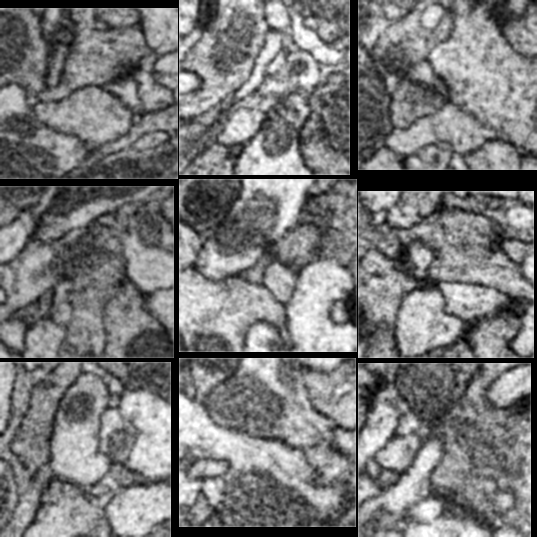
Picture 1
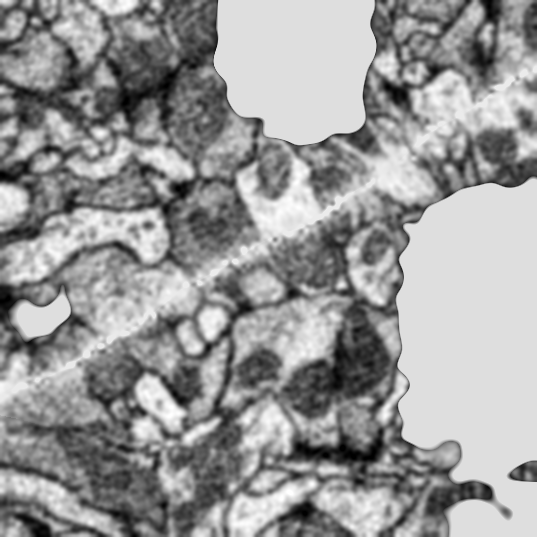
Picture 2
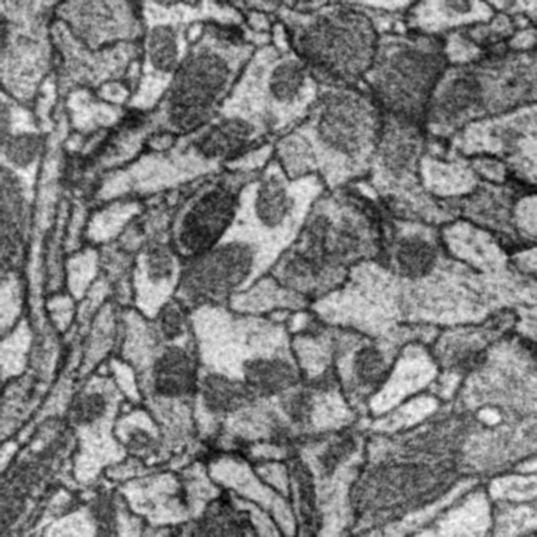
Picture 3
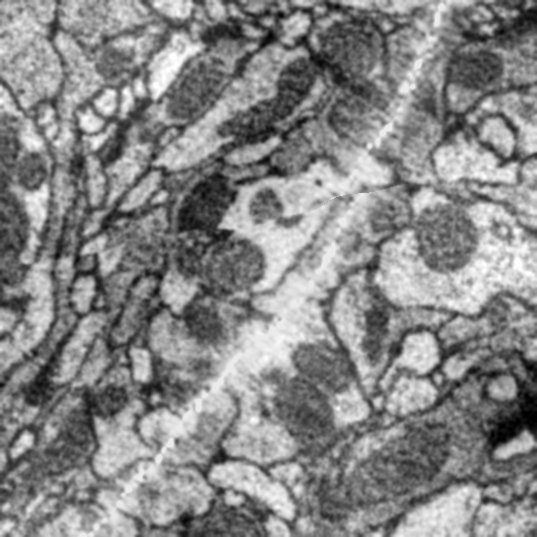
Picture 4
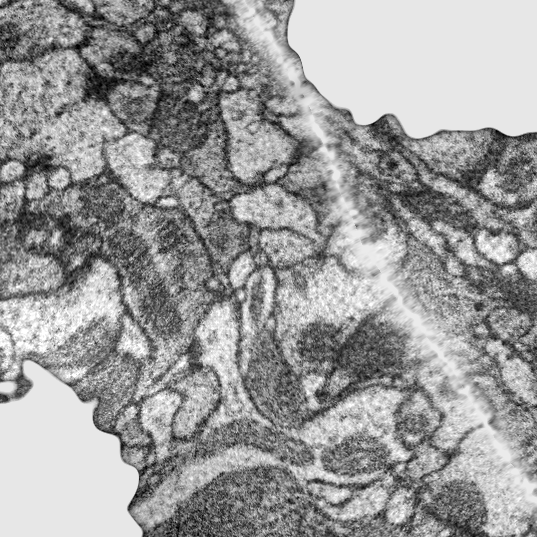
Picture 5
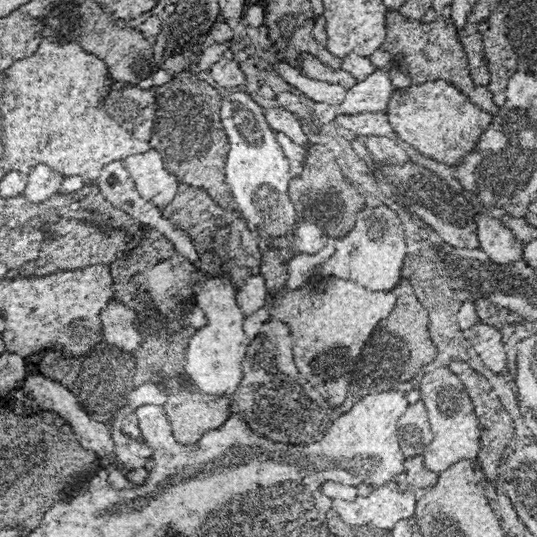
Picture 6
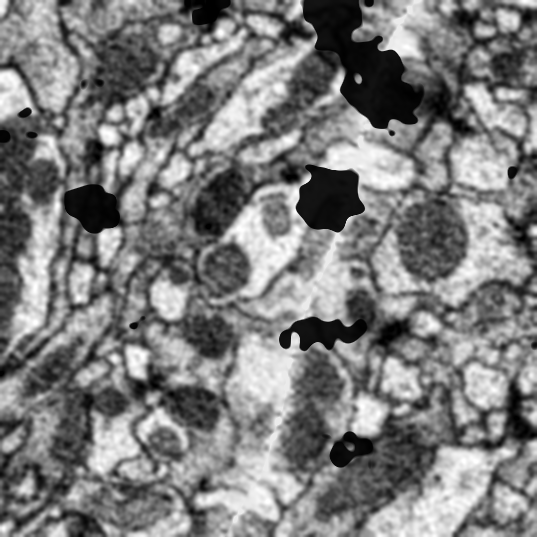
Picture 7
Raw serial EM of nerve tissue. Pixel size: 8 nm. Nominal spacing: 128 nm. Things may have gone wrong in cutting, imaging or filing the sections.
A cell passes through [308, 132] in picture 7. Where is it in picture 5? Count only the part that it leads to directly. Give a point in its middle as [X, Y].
[190, 136]

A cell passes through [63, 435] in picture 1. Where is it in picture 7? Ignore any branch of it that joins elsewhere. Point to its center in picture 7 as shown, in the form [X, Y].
[116, 403]

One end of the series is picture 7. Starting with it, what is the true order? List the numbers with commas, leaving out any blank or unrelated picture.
7, 4, 3, 2, 1, 6, 5

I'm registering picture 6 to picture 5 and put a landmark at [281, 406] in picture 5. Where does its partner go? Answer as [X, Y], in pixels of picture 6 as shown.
[298, 422]

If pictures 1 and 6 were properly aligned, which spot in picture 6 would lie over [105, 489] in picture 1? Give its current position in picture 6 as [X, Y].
[419, 479]

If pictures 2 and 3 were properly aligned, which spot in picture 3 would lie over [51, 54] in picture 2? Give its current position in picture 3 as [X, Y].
[490, 74]

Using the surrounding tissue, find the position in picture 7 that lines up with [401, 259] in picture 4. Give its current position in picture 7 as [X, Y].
[388, 261]

